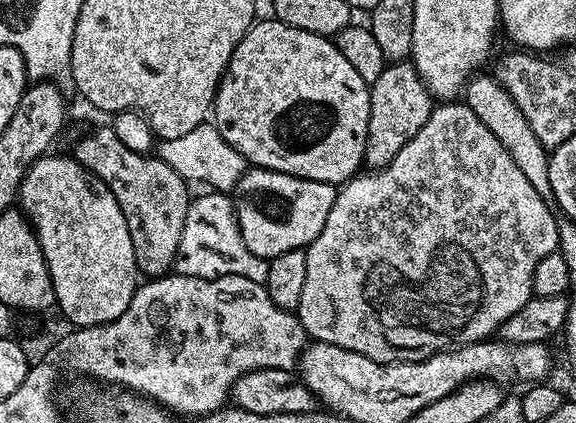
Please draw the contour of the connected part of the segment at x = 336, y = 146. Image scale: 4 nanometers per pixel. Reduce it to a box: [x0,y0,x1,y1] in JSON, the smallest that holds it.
[212,18,371,186]

